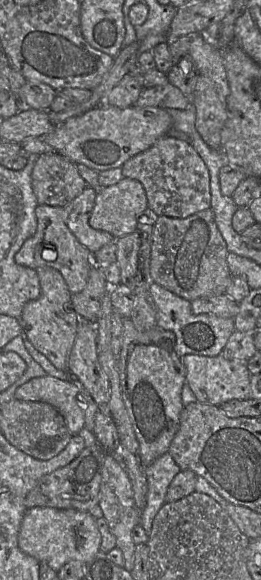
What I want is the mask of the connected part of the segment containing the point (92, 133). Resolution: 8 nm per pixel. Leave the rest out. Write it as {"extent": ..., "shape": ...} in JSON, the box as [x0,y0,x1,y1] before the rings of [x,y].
{"extent":[42,104,172,172],"shape":[[[103,104],[64,121],[42,139],[55,152],[98,172],[120,168],[133,156],[147,150],[172,129],[167,110],[158,107],[119,108]]]}

